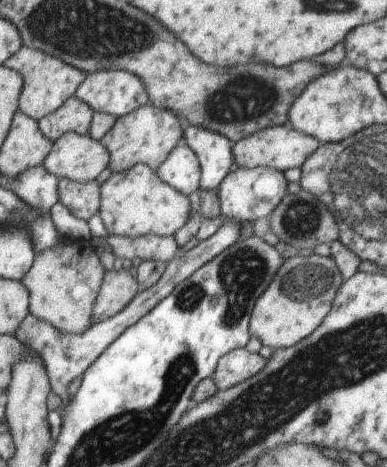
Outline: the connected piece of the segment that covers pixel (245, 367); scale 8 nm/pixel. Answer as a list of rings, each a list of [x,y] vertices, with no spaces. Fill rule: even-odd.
[[[235,349],[222,356],[211,378],[217,390],[225,390],[257,375],[265,366],[266,360],[259,353]]]

